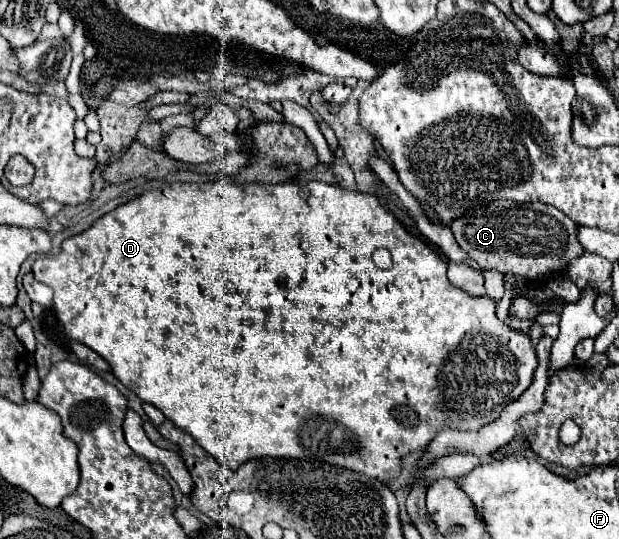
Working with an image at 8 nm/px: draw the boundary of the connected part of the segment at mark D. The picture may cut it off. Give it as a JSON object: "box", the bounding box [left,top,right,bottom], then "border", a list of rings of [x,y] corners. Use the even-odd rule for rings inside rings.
{"box":[33,179,539,483],"border":[[[291,179],[277,185],[205,181],[175,183],[161,191],[149,191],[103,215],[87,231],[65,239],[57,257],[37,259],[33,263],[33,275],[55,291],[53,305],[67,337],[107,359],[113,375],[127,389],[163,411],[169,421],[193,435],[227,469],[237,469],[241,463],[257,457],[317,459],[389,483],[393,477],[399,477],[401,459],[409,453],[423,451],[439,431],[477,431],[481,425],[495,421],[503,407],[527,391],[539,363],[529,335],[503,323],[495,315],[497,303],[491,297],[473,297],[453,287],[447,279],[447,263],[431,247],[407,233],[375,195],[321,181]],[[377,247],[391,251],[391,269],[379,269],[371,261]]]}

